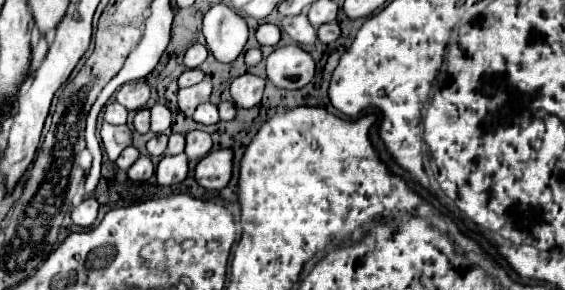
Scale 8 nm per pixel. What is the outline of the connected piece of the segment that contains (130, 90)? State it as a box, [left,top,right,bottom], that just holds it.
[116,80,150,110]

